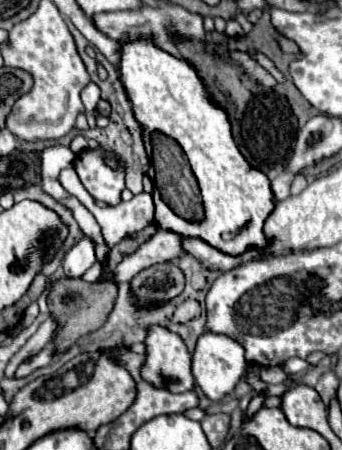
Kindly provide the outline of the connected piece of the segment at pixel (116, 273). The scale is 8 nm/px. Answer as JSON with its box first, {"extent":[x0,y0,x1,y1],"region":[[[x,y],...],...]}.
{"extent":[111,229,187,285],"region":[[[159,229],[145,245],[137,249],[137,253],[123,257],[123,261],[111,273],[113,281],[117,281],[117,285],[129,285],[131,279],[143,269],[187,255],[187,251],[183,249],[183,239],[185,237],[175,231]]]}

